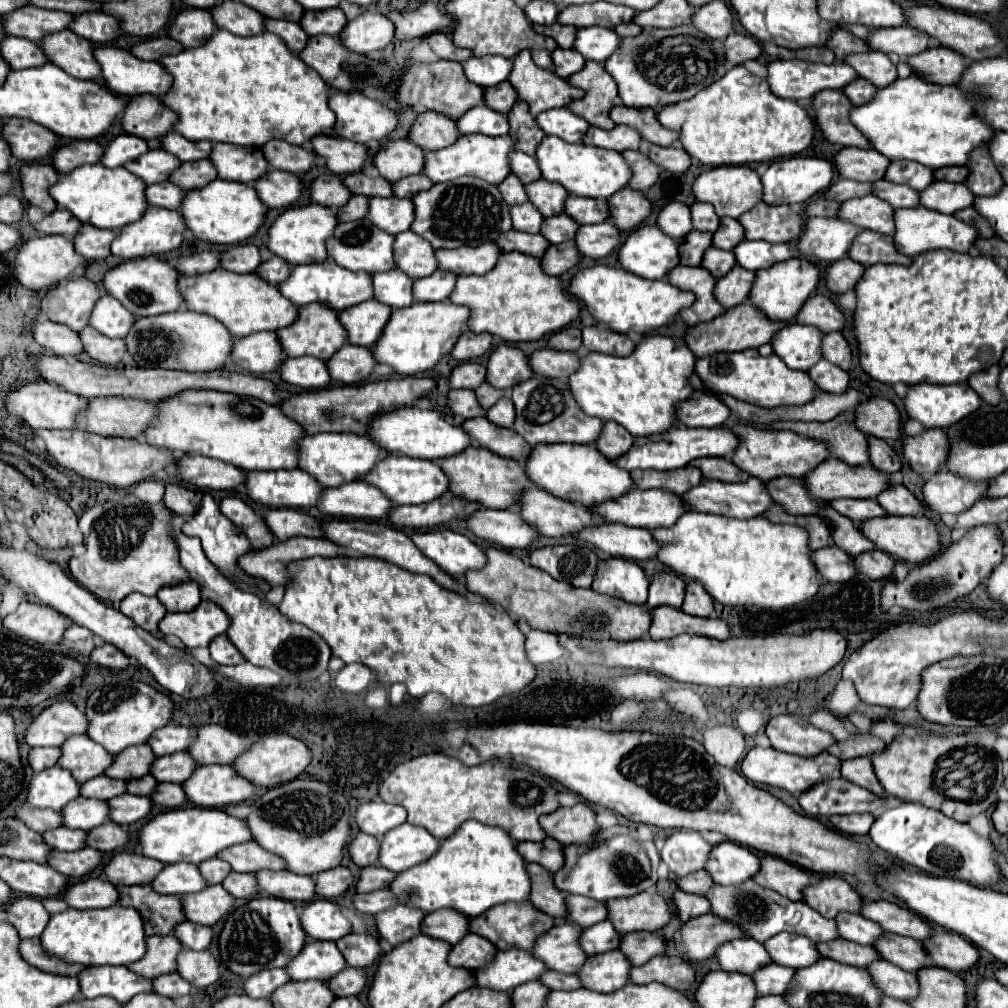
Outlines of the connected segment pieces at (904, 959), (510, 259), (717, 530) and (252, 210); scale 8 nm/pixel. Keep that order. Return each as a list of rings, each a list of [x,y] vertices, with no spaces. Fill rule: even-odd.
[[[883,932],[879,940],[875,940],[873,948],[883,960],[903,968],[905,972],[917,972],[931,964],[921,942],[907,940],[905,936],[895,936],[891,932]]]
[[[521,252],[501,254],[493,270],[483,276],[457,276],[449,302],[469,308],[469,330],[475,334],[489,332],[507,342],[539,340],[579,316],[577,300],[561,288],[559,278],[547,276],[539,268],[539,260]]]
[[[687,512],[679,516],[671,528],[655,528],[653,532],[655,542],[661,546],[657,558],[665,564],[671,572],[679,576],[689,576],[705,586],[705,590],[721,604],[727,606],[759,606],[759,608],[789,608],[801,604],[815,596],[819,590],[817,570],[811,564],[811,550],[807,548],[807,532],[803,528],[791,528],[785,524],[771,524],[763,518],[725,518],[715,514],[701,514],[701,512]]]
[[[213,180],[211,184],[191,190],[183,196],[179,212],[185,220],[185,226],[193,232],[195,238],[211,244],[241,244],[253,236],[263,224],[267,208],[259,202],[259,196],[253,186],[229,180]]]

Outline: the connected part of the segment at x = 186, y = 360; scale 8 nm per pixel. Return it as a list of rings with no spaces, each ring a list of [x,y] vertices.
[[[191,310],[169,312],[163,316],[139,318],[129,330],[127,352],[141,368],[169,368],[187,372],[211,372],[225,366],[231,356],[233,336],[215,318]]]

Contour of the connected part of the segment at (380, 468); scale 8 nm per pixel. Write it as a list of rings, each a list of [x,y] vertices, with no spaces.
[[[389,454],[387,458],[379,460],[379,464],[375,464],[375,468],[371,472],[367,472],[361,478],[361,482],[367,482],[367,484],[373,484],[375,488],[379,488],[395,506],[431,502],[431,500],[439,498],[443,492],[447,492],[447,486],[449,486],[447,476],[443,474],[443,470],[439,468],[437,462],[395,456],[395,454]]]

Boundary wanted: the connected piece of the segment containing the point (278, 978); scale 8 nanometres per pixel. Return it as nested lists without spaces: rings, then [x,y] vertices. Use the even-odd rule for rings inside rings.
[[[283,968],[261,970],[257,974],[251,974],[243,982],[243,994],[247,994],[249,998],[269,998],[271,992],[285,982],[289,982],[289,978],[285,976]]]

